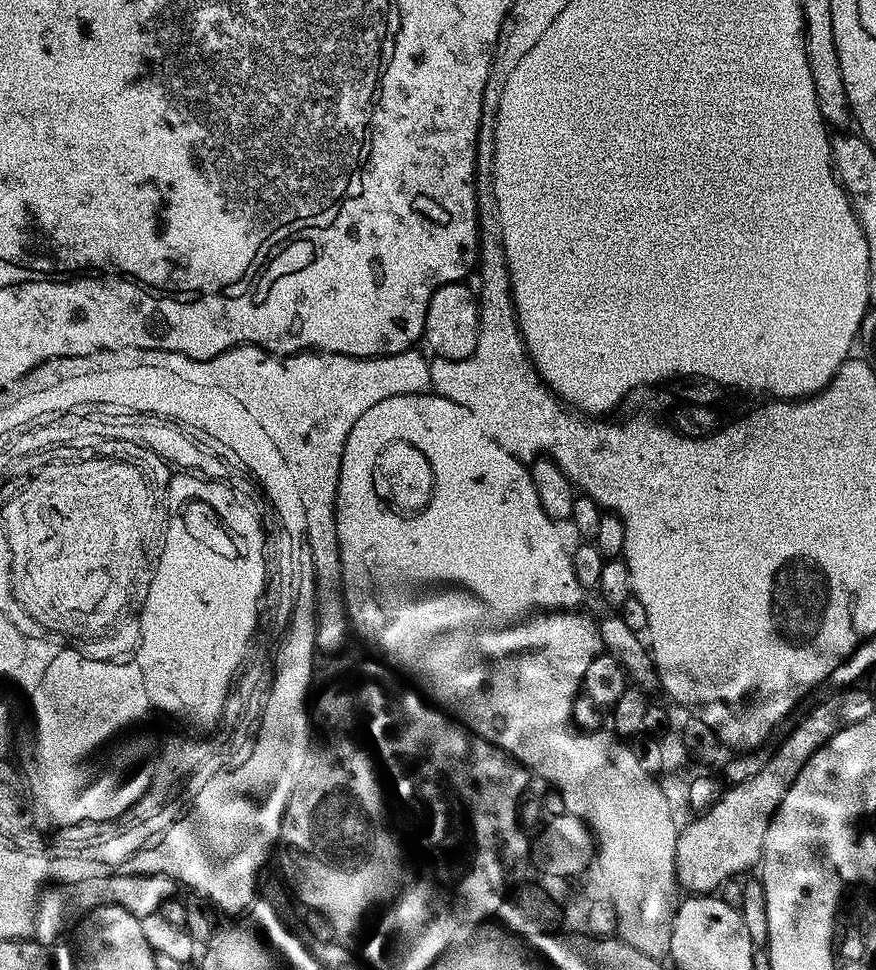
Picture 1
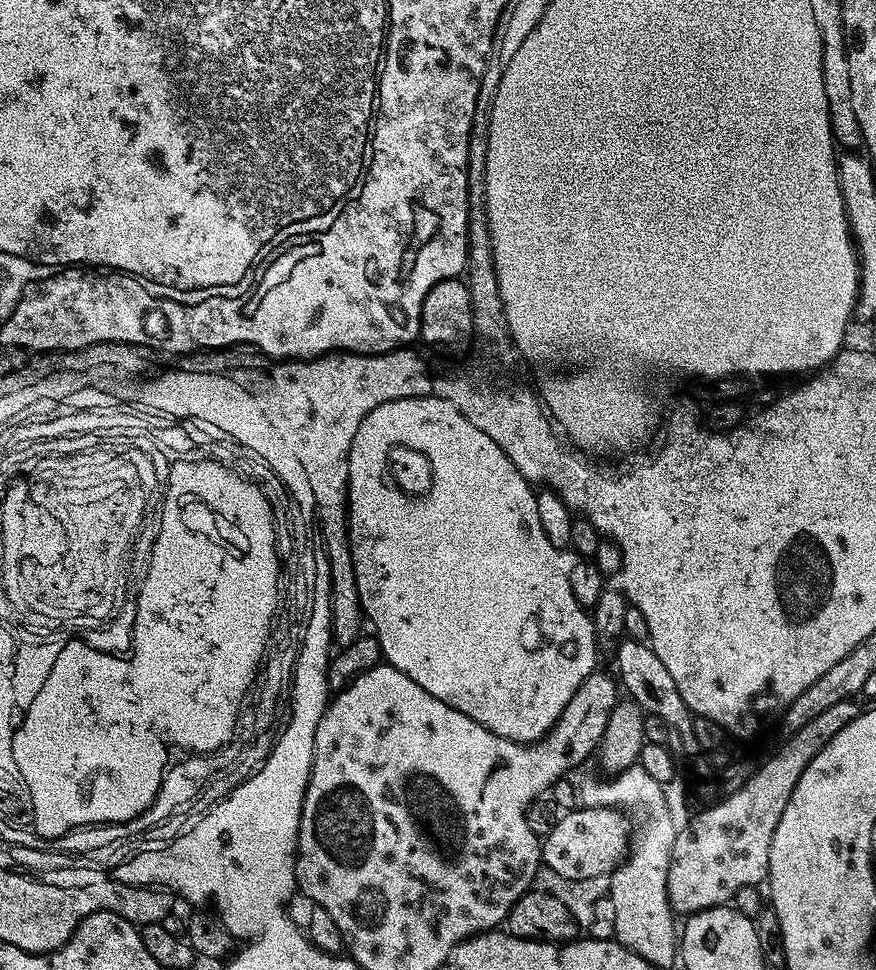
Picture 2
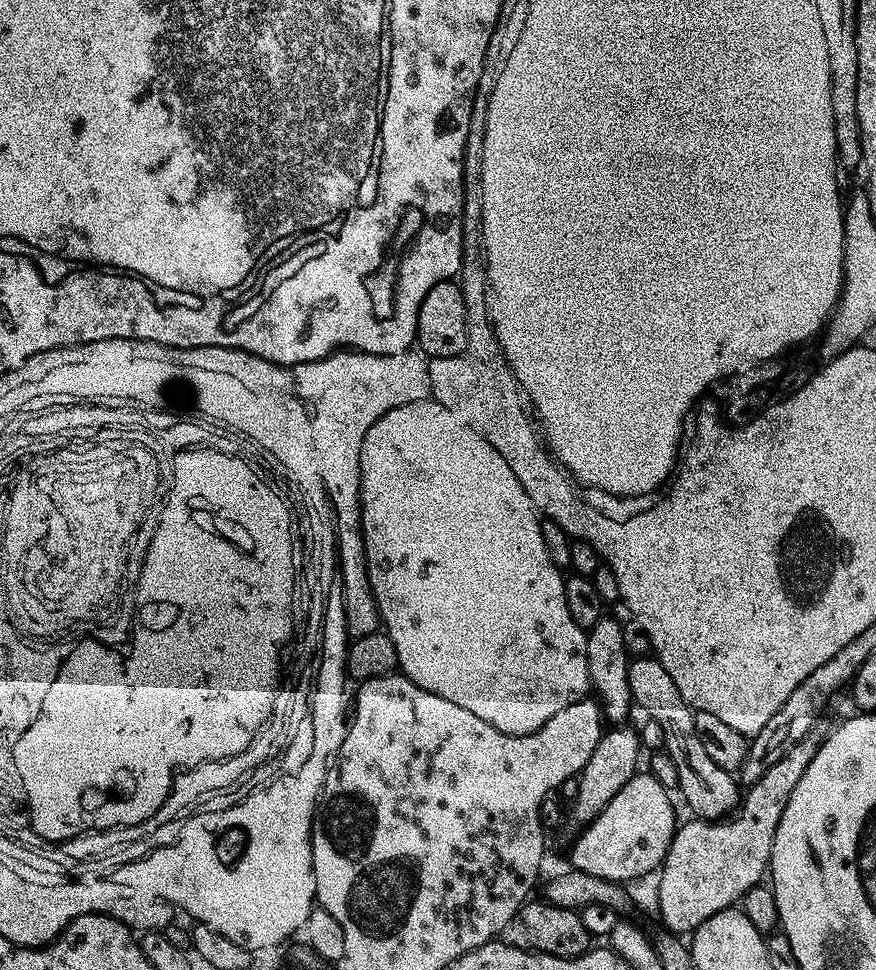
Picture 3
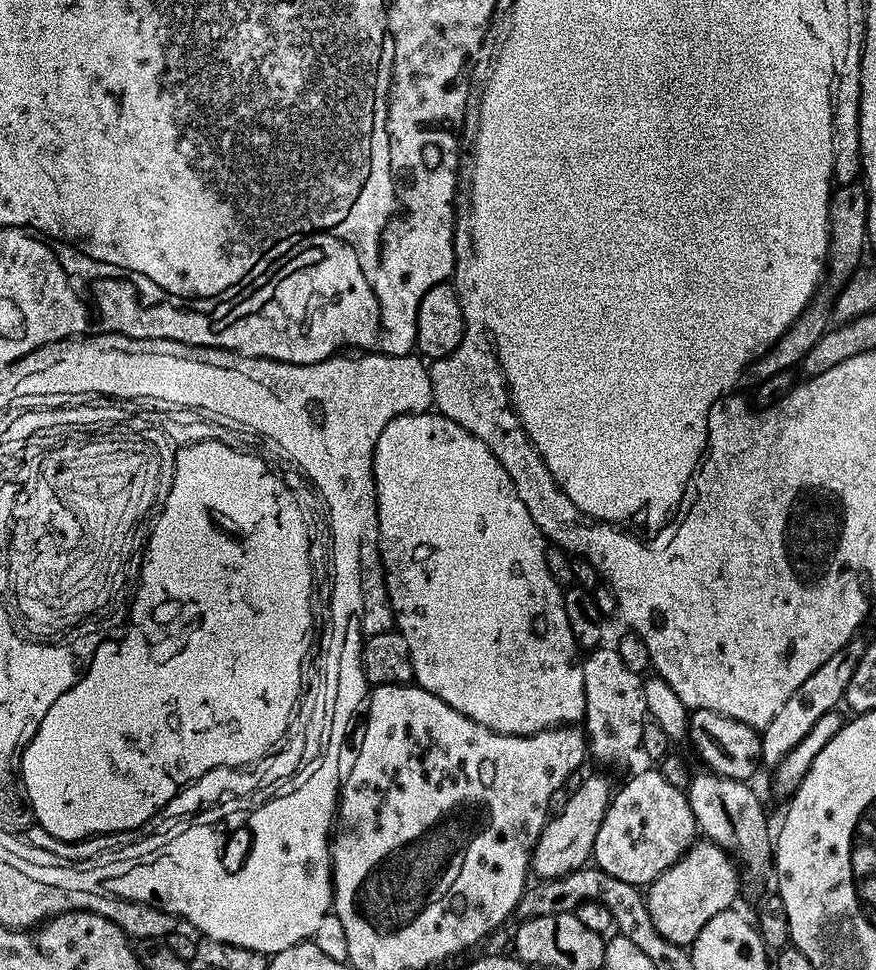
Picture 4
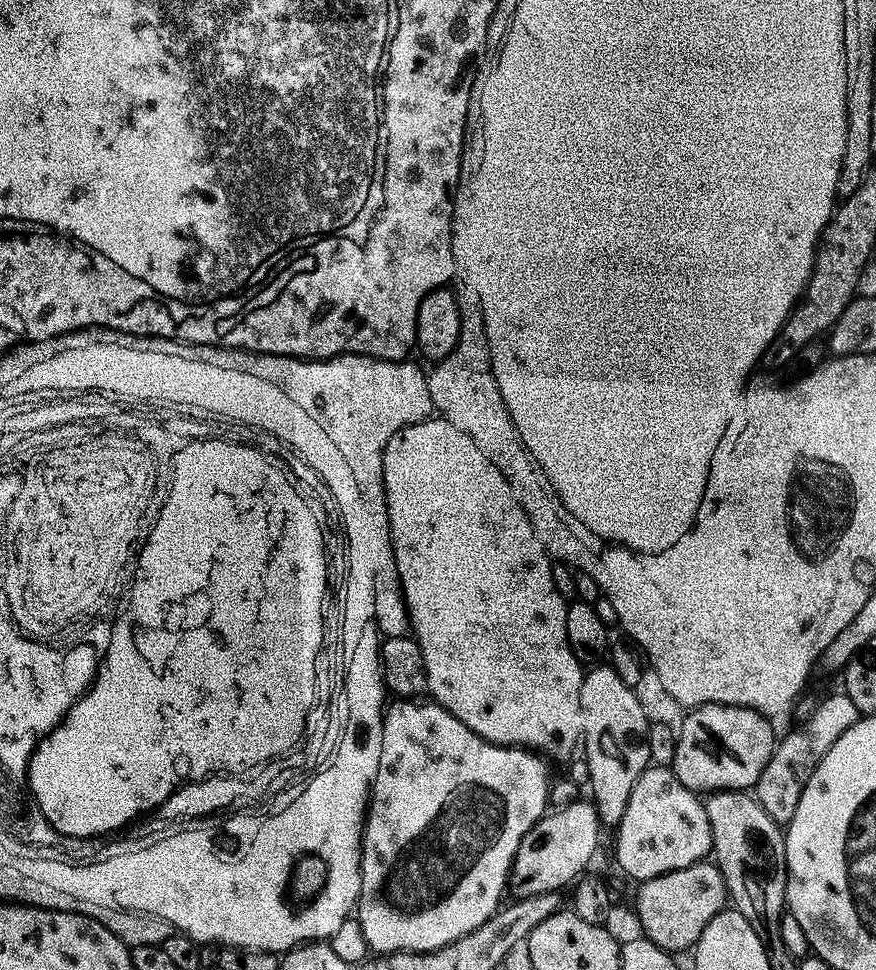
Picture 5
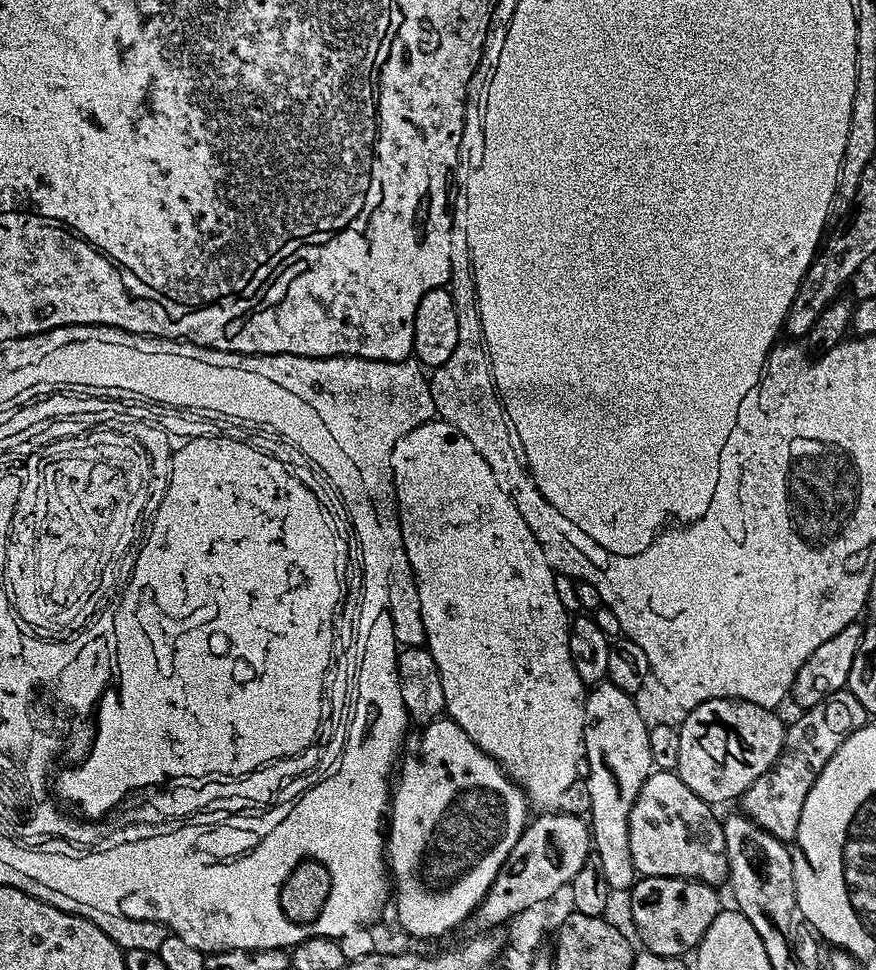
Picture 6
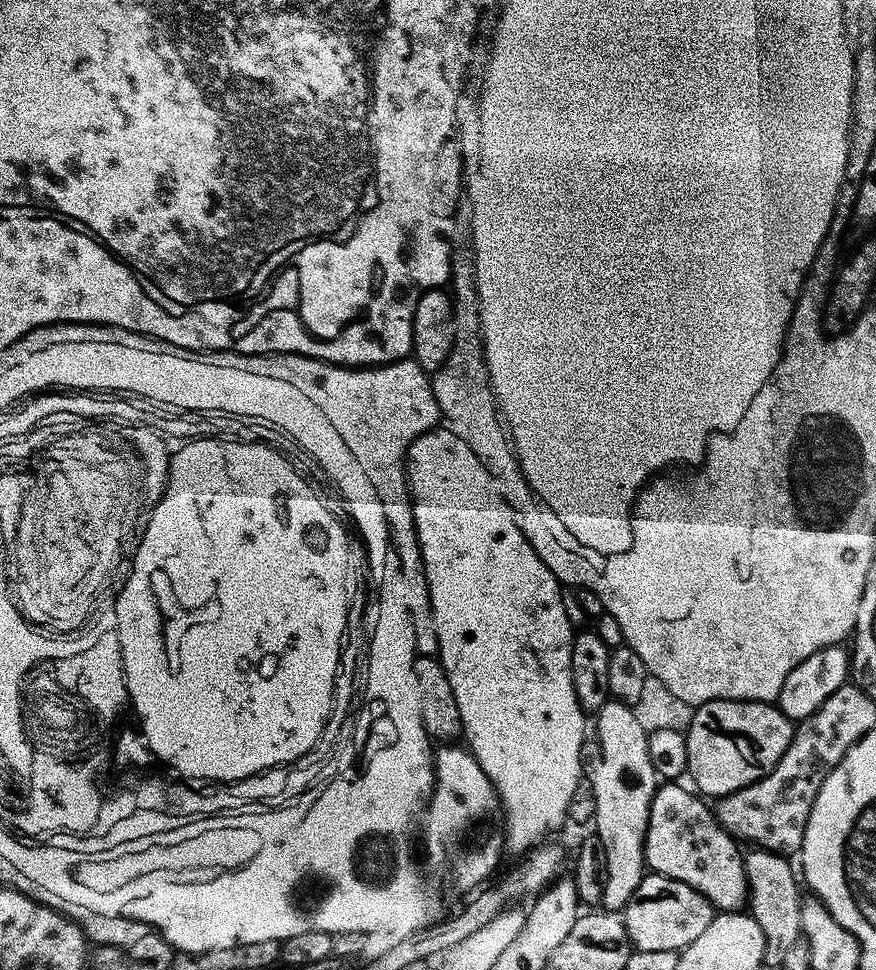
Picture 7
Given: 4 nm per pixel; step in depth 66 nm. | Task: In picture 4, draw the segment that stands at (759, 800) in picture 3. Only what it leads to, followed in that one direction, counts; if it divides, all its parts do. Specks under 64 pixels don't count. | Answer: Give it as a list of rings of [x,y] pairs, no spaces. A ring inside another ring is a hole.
[[[697,842],[672,868],[666,870],[646,892],[650,918],[658,934],[666,942],[687,949],[718,918],[718,914],[733,911],[742,889],[742,877],[728,853],[717,844]]]

